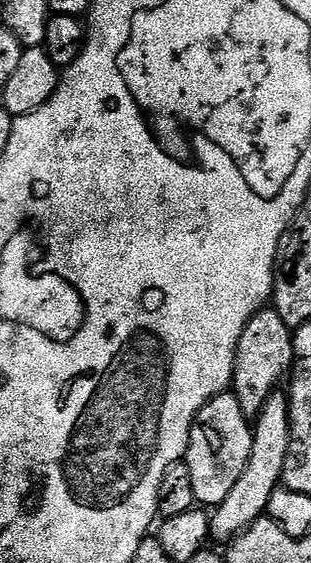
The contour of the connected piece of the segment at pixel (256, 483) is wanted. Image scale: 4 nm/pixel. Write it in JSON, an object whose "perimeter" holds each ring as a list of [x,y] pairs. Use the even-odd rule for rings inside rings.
{"perimeter":[[[288,393],[272,394],[263,404],[263,412],[255,420],[253,426],[253,447],[251,456],[247,460],[247,468],[243,468],[243,476],[231,488],[227,500],[223,500],[212,511],[209,519],[209,533],[214,539],[218,538],[222,544],[233,541],[242,534],[252,522],[256,522],[269,509],[271,492],[282,485],[283,464],[287,464],[287,452],[291,444],[291,424],[289,423],[289,396]]]}

